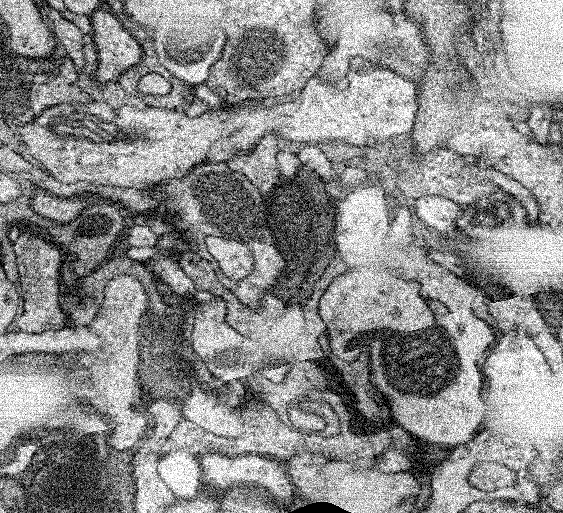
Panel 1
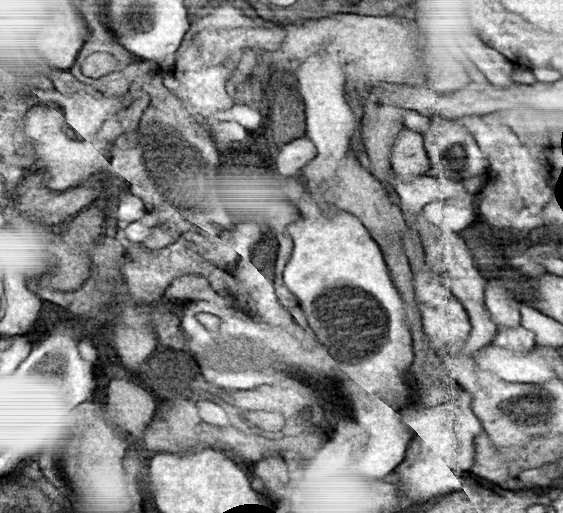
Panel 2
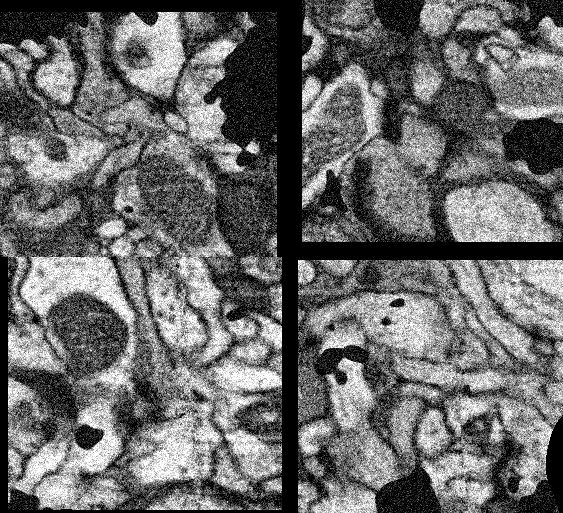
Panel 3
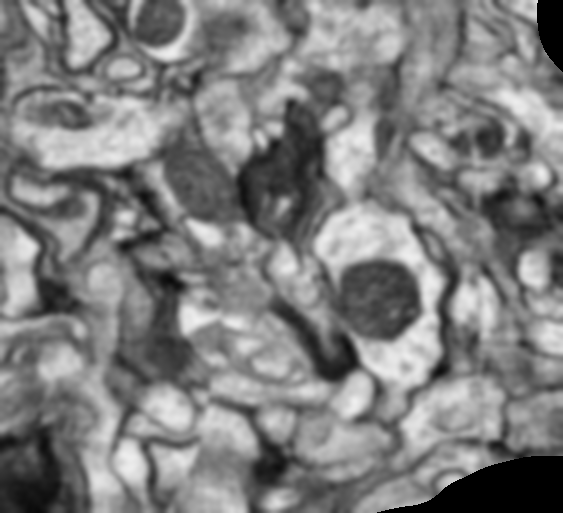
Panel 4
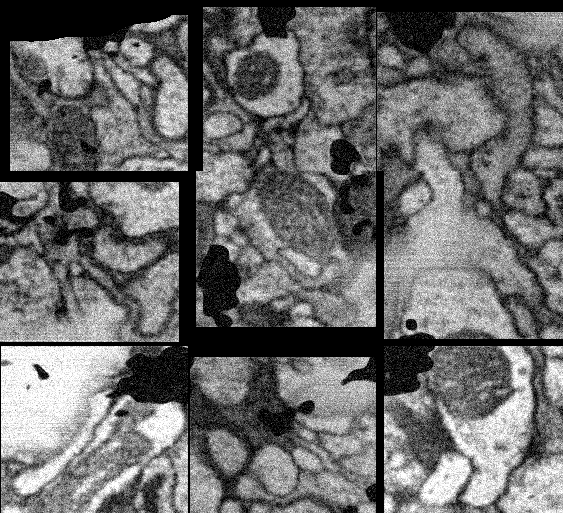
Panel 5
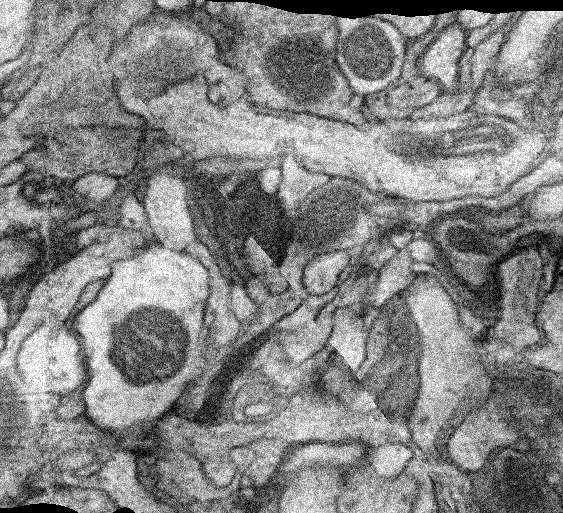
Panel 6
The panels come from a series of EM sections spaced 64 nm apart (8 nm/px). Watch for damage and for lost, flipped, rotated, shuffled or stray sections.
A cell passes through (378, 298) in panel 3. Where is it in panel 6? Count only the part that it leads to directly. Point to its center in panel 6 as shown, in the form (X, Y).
(386, 156)

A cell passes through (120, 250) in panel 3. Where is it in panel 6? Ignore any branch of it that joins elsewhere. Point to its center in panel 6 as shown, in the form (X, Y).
(424, 251)

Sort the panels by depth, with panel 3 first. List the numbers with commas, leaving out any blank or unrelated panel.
3, 2, 5, 4, 1, 6

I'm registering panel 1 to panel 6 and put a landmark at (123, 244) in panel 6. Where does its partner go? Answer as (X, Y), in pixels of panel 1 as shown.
(407, 265)

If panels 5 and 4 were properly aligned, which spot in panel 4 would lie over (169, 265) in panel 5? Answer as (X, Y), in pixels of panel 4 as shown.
(88, 204)

